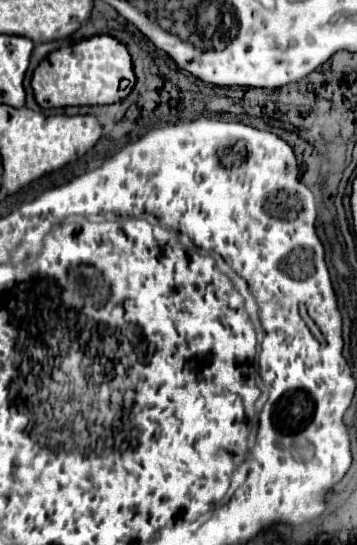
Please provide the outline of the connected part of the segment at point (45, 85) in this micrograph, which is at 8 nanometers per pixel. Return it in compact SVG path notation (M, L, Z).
M93 36L73 46L51 52L33 72L35 100L41 108L113 104L129 96L135 86L133 64L127 48L113 36Z

